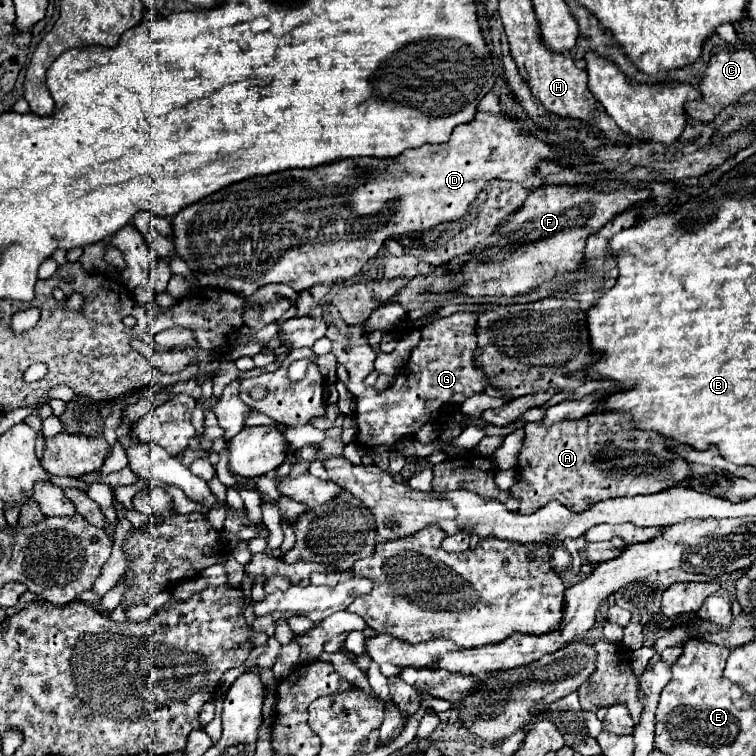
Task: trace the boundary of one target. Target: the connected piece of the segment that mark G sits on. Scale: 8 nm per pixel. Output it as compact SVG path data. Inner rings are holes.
M457 312L440 318L442 322L432 322L422 328L422 338L412 350L412 356L408 360L408 366L398 376L398 382L392 387L377 392L374 387L365 387L363 380L365 373L374 370L376 353L370 346L366 326L350 326L350 330L344 334L330 324L326 338L332 342L331 352L337 362L345 366L348 371L348 390L356 398L354 417L358 424L358 438L356 442L360 446L386 446L392 450L392 446L402 440L404 436L414 436L426 422L430 422L430 416L444 414L450 406L460 406L466 398L484 392L486 388L486 376L484 372L474 364L474 352L478 346L476 336L477 315L470 312ZM344 344L350 344L350 350L342 350ZM408 380L410 380L410 392L408 392ZM393 400L390 404L390 401Z

